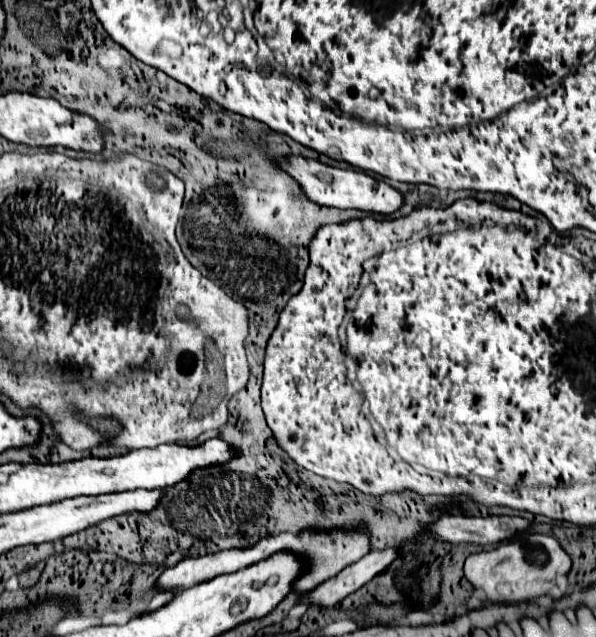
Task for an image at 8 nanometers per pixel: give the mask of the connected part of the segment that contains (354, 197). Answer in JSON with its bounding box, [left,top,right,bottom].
[279,156,403,214]

